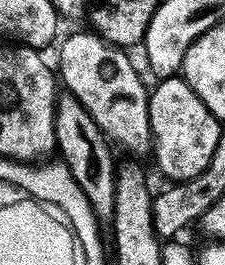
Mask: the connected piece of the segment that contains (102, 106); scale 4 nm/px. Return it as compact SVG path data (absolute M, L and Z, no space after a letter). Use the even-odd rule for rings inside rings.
M86 32L73 33L64 39L59 49L57 68L60 80L68 94L75 96L91 113L92 120L112 144L146 156L152 150L148 86L145 87L122 48L106 43L94 32Z

